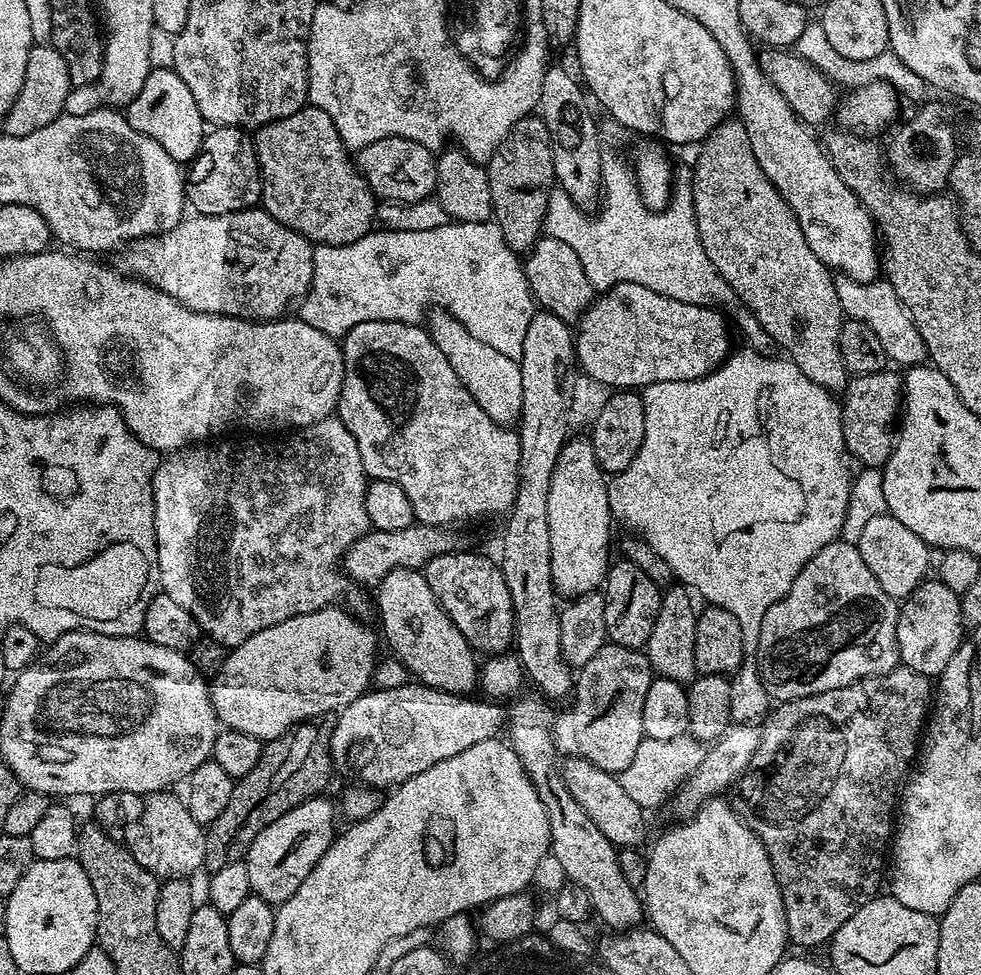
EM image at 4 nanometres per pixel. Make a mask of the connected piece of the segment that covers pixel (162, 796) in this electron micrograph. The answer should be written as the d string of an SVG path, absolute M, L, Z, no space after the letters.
M172 790L153 792L145 799L142 818L131 833L132 841L127 841L126 844L134 862L150 870L150 874L157 878L188 878L191 877L191 872L204 868L205 829L194 822L194 818L188 813L187 803L181 797L179 800L174 793Z

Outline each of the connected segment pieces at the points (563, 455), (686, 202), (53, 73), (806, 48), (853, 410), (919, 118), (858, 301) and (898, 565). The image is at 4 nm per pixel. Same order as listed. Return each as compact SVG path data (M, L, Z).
M573 435L564 441L558 454L558 462L554 474L550 478L550 502L548 517L550 518L550 574L561 597L582 597L597 591L603 585L610 567L608 547L612 544L612 524L614 517L608 501L608 480L600 463L594 458L594 446L591 439Z
M605 155L602 207L599 211L595 215L583 212L574 202L574 198L570 198L570 194L563 192L559 186L553 187L544 219L544 232L558 238L558 242L566 242L566 246L570 246L574 254L578 254L586 270L586 278L597 293L608 292L622 282L638 282L638 286L646 286L678 302L724 306L720 304L733 303L736 300L736 292L730 286L730 282L720 279L720 275L713 269L710 258L706 258L706 250L702 250L696 225L696 211L692 205L692 181L687 171L675 173L672 199L668 201L668 207L661 212L653 212L646 206L638 190L636 175L632 173L631 167L625 161L623 164L616 156Z
M33 43L26 58L26 78L22 78L22 90L18 90L18 98L14 98L2 121L3 135L22 138L26 134L34 134L34 130L42 130L42 126L50 126L50 122L65 115L66 98L72 89L70 70L66 70L62 54L58 54L51 43Z
M818 22L808 23L806 30L802 32L802 38L798 38L798 42L794 45L794 51L806 62L810 62L810 66L822 70L824 76L827 76L833 84L842 88L844 86L843 89L851 90L857 86L869 84L872 80L885 80L905 101L908 99L920 102L925 99L924 80L918 78L918 74L914 74L914 70L910 70L910 66L906 66L906 62L902 62L902 58L898 58L898 54L889 50L878 54L878 58L870 58L866 62L854 62L850 58L842 58L842 54L838 54L838 50L834 50L834 46L830 46L830 41L826 38L826 30L822 30L822 26Z
M894 370L855 375L842 396L843 438L849 455L863 467L883 467L895 444L896 427L902 410L903 379Z
M921 103L917 107L921 108L904 125L901 123L891 133L892 141L886 144L886 159L895 179L903 182L913 192L940 194L948 188L950 170L954 170L954 162L958 155L956 128L952 125L950 109L943 108L940 104L928 103Z
M843 274L835 277L838 290L838 302L842 306L845 317L858 322L866 322L870 330L882 341L882 350L886 350L889 361L893 365L904 364L905 369L928 360L928 347L922 342L922 334L918 334L918 326L914 326L914 318L905 310L904 303L894 294L894 286L890 286L887 278L877 278L870 282L858 282Z
M885 514L870 521L863 528L862 538L858 538L856 547L862 554L862 562L870 566L870 574L878 578L878 586L882 586L882 590L886 590L886 594L890 594L897 602L909 596L929 575L929 545L922 538L918 538L914 530L902 526L902 522L898 522L898 518L893 516Z

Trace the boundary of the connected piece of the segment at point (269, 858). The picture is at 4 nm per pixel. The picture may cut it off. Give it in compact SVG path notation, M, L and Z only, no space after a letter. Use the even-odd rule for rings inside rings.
M323 795L314 796L294 806L294 810L282 814L278 822L270 822L270 826L266 826L266 830L262 830L262 834L255 836L249 844L246 863L250 870L250 886L253 893L261 896L267 904L279 906L286 902L286 898L306 882L306 874L318 866L318 860L336 839L338 812L333 801L331 804L324 799Z

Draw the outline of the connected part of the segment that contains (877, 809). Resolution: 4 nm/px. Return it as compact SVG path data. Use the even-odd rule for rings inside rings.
M898 666L894 670L890 670L886 674L881 676L867 676L861 680L856 680L853 684L847 684L842 686L838 690L826 690L822 694L814 694L813 696L807 696L806 698L798 698L797 700L785 700L777 703L775 707L767 713L766 719L762 724L762 731L760 734L760 745L758 750L754 754L752 763L748 765L746 771L742 773L739 780L734 785L734 793L736 797L731 797L730 803L733 810L736 811L740 821L742 821L746 827L748 827L752 833L762 842L762 846L766 846L766 854L770 854L770 866L774 866L774 878L778 882L780 887L780 893L782 894L782 902L784 903L784 909L786 910L786 926L788 927L788 939L793 945L797 944L797 949L808 950L804 948L816 948L827 945L831 941L832 936L838 930L838 926L842 926L842 922L846 922L846 918L850 918L857 910L859 910L866 902L870 902L881 891L880 888L880 875L885 875L886 872L886 853L890 848L890 841L894 836L894 813L898 808L898 793L901 791L902 785L905 783L906 777L909 775L910 769L913 767L914 761L918 756L918 745L922 740L922 733L926 728L926 721L930 715L930 705L934 700L934 684L931 679L922 674L918 674L914 670Z

